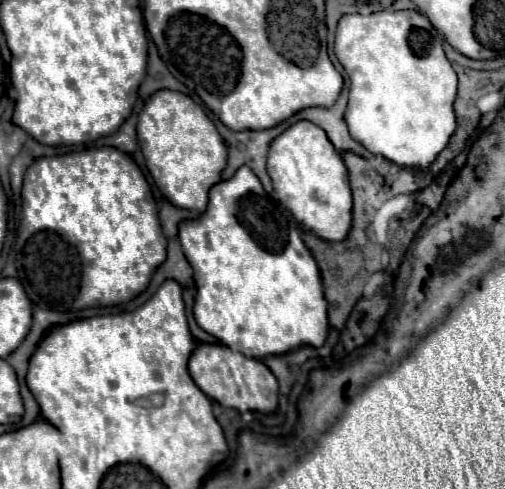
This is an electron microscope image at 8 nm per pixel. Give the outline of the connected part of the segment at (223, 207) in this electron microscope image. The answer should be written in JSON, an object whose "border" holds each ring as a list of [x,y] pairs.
{"border":[[[248,166],[238,168],[230,180],[218,182],[210,188],[210,202],[202,220],[180,224],[180,244],[194,268],[198,288],[194,318],[202,330],[218,338],[222,344],[256,358],[284,354],[304,344],[314,348],[324,344],[328,336],[328,302],[322,292],[316,260],[304,246],[294,216],[264,192],[260,180]]]}

